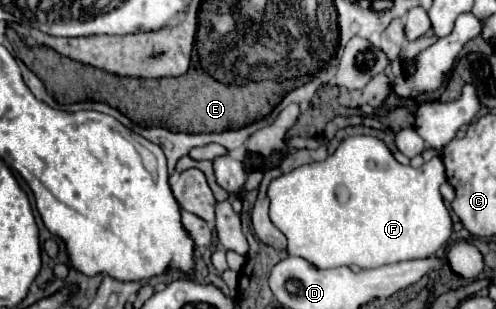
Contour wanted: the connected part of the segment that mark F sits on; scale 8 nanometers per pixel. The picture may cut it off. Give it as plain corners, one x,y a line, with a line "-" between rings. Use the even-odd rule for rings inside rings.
352,135
346,137
332,155
328,155
324,161
312,161
308,165
300,165
296,169
292,169
292,173
284,173
276,179
272,179
272,183
268,185
268,199
270,199
270,221
286,235
288,239
288,253
290,255
298,255
306,261
310,261
312,265
316,265
318,269
332,269
332,267
350,267
350,265
358,265
360,269
374,269
374,267
382,267
382,265
394,265
400,261
412,261
412,259
424,259
434,255
440,247
444,247
452,235
452,219
450,213
440,197
440,185
446,181
444,169
442,169
442,156
436,155
432,157
428,163
424,163
422,167
414,169
410,165
400,165
394,155
388,151
386,143
380,141
378,137
372,135

